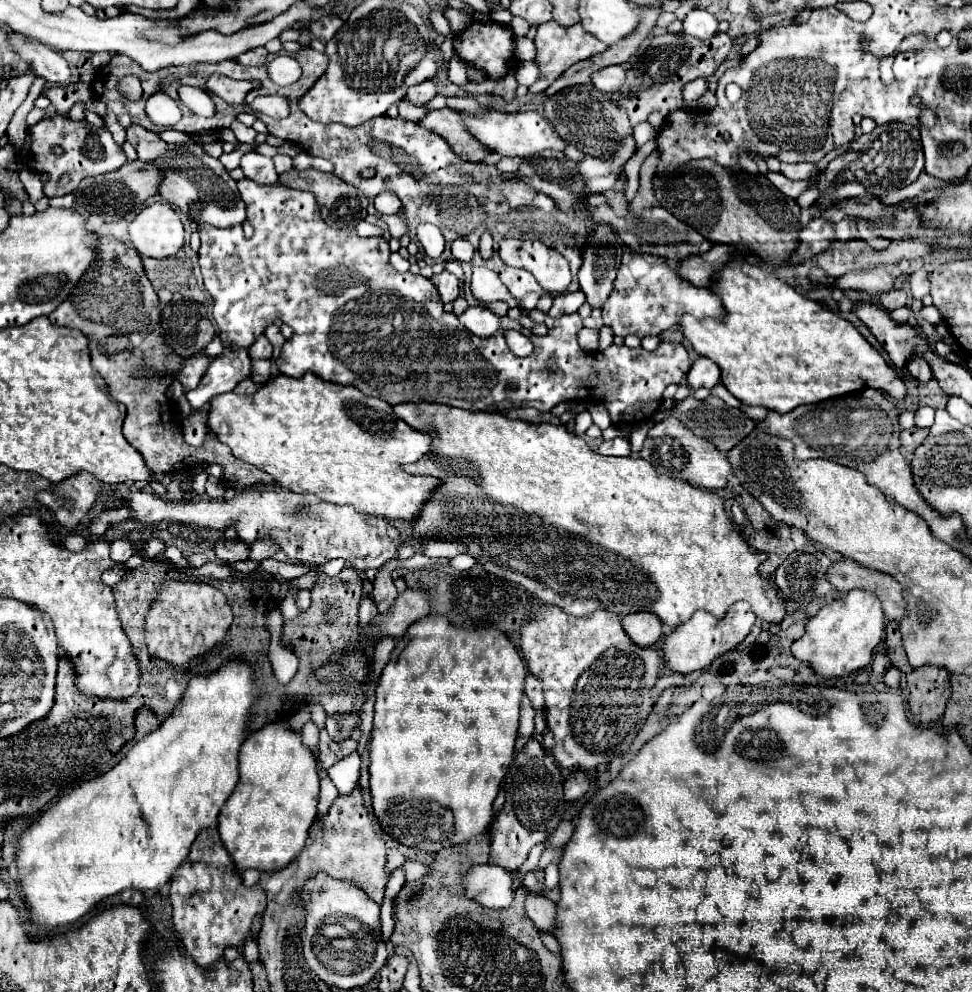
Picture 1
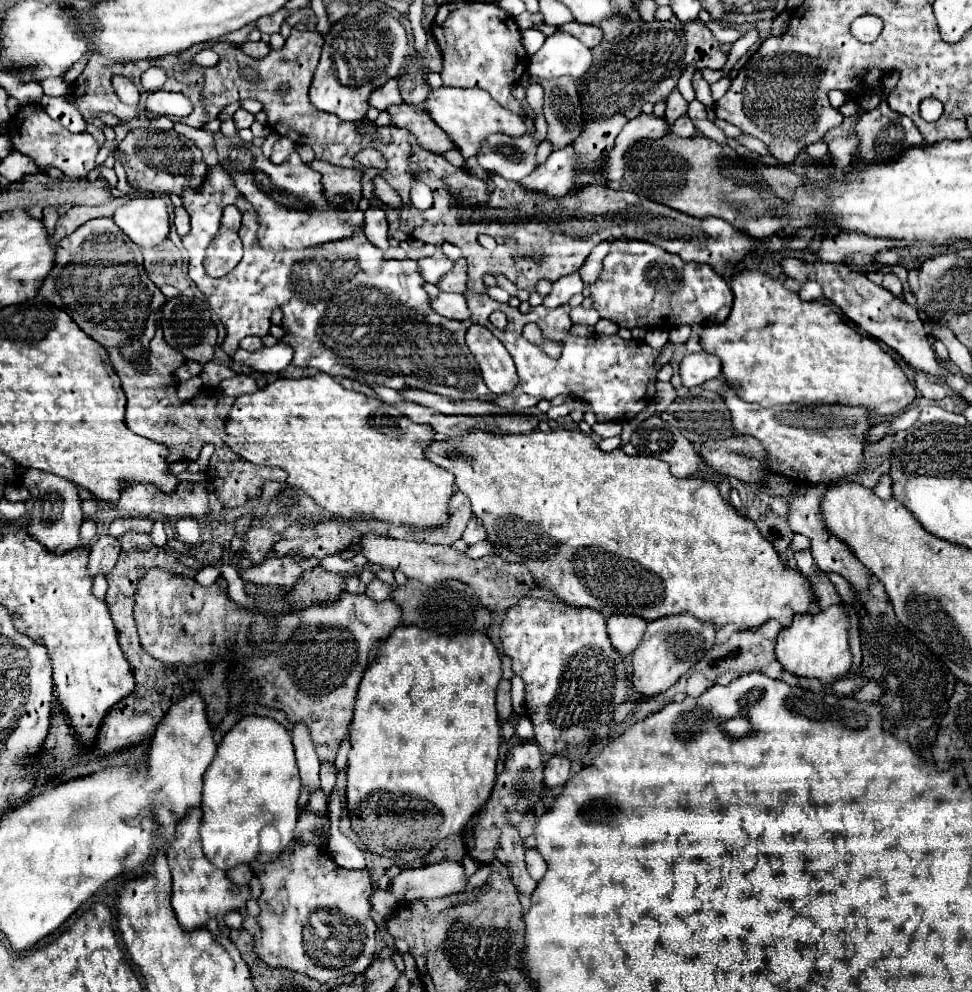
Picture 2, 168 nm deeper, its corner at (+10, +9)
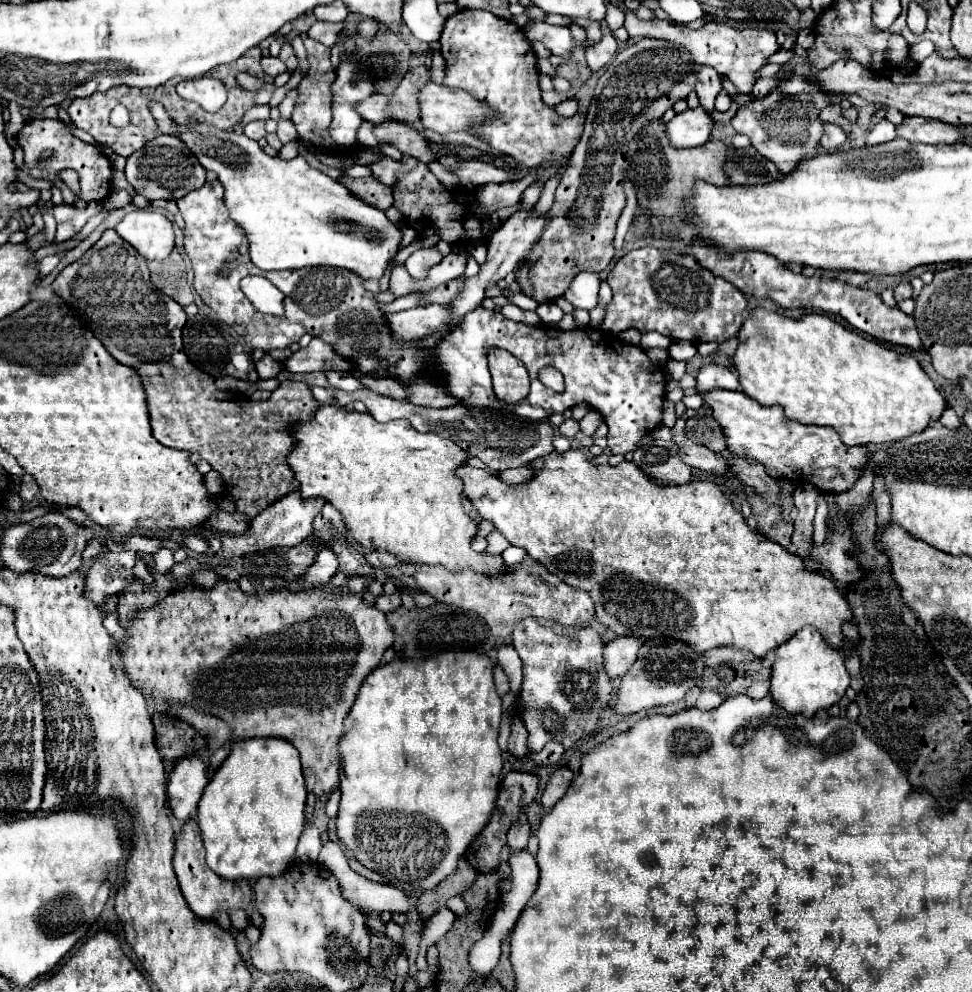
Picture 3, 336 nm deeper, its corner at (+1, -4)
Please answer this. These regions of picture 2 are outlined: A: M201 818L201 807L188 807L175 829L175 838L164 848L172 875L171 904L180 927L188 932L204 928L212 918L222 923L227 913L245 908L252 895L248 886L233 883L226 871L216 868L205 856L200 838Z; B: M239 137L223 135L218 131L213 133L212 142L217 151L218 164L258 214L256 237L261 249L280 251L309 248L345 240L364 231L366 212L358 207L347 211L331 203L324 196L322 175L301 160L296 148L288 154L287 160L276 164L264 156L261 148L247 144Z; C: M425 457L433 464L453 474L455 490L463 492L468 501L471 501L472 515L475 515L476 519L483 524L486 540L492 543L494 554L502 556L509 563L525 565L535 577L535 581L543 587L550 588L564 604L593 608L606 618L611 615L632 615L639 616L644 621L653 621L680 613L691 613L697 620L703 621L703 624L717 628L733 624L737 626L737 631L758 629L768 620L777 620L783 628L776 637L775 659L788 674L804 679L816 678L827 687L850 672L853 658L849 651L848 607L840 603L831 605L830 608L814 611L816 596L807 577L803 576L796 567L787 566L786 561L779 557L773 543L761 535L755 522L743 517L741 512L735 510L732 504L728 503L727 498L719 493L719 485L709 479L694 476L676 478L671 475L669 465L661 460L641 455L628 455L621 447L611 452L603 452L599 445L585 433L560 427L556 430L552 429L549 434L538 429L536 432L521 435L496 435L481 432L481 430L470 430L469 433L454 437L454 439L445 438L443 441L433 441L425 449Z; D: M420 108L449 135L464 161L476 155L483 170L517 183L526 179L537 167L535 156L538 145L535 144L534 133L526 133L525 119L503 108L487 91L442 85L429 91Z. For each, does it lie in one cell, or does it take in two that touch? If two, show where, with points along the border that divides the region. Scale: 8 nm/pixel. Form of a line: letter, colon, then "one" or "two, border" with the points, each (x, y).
A: one
B: one
C: two, border (814, 611), (798, 613), (783, 627)
D: two, border (526, 133), (515, 136), (490, 134), (482, 141), (476, 155)

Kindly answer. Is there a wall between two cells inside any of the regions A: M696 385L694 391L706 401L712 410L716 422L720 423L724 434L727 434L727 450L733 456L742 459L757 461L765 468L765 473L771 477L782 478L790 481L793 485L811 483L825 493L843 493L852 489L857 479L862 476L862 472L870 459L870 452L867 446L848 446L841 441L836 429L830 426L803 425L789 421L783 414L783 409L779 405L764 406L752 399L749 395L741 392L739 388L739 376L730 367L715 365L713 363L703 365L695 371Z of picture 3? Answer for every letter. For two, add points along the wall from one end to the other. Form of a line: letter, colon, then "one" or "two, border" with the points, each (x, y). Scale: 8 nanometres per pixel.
A: two, border (739, 389), (714, 388), (701, 395)

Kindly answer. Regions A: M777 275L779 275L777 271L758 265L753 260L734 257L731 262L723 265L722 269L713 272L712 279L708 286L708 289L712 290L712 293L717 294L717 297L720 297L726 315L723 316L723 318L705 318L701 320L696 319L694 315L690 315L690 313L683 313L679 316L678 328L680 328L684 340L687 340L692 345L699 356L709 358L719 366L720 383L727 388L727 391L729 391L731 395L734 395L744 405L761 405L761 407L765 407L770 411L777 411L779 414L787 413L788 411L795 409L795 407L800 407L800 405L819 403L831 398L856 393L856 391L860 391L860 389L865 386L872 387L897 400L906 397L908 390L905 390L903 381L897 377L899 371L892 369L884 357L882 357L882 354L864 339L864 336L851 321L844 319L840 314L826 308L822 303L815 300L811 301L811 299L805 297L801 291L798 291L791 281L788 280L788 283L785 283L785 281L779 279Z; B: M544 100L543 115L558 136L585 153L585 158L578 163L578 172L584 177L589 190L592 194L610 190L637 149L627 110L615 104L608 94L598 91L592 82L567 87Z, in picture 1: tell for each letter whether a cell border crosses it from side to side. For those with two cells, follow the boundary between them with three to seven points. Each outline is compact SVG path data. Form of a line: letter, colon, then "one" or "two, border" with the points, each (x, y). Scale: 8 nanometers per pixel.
A: one
B: two, border (631, 136), (627, 136), (621, 142), (612, 157), (585, 156)

